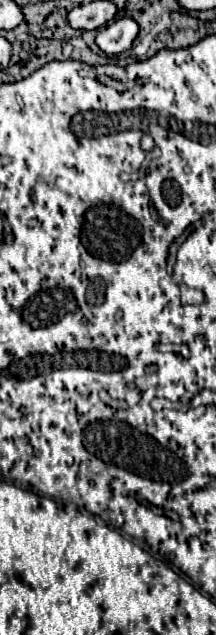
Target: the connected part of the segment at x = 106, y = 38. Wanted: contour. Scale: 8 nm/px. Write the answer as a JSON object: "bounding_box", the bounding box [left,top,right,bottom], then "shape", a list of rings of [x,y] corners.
{"bounding_box":[96,17,138,55],"shape":[[[120,17],[108,21],[104,27],[98,29],[96,45],[108,55],[118,55],[132,47],[136,35],[138,35],[138,23],[130,17]]]}

